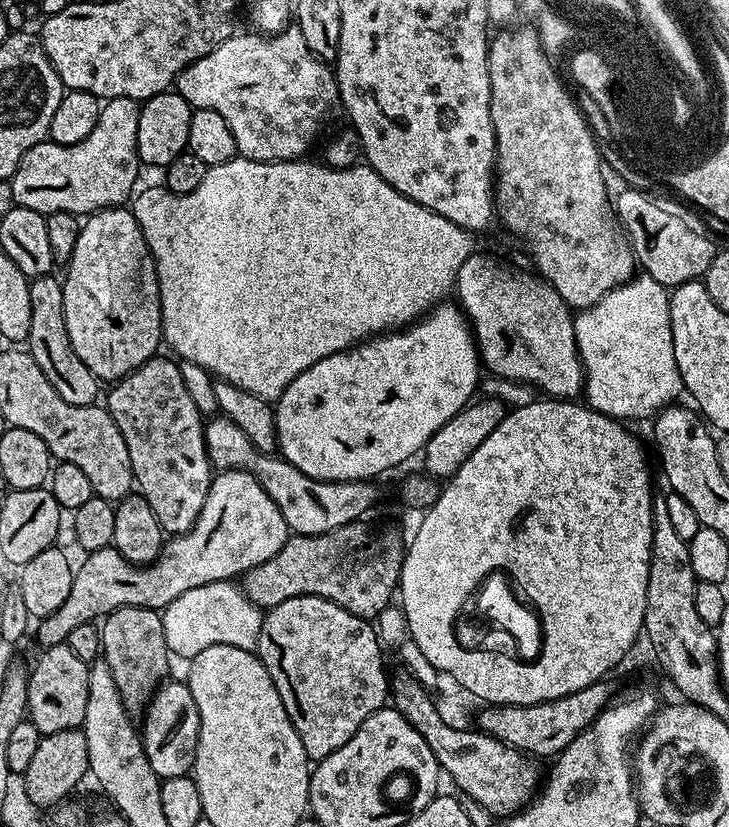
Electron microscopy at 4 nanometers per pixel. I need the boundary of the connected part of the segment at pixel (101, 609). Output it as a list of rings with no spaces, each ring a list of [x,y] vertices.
[[[234,469],[217,471],[211,477],[211,488],[205,504],[201,508],[201,513],[197,516],[196,524],[188,532],[165,539],[162,550],[158,554],[158,558],[154,558],[154,562],[132,564],[126,558],[122,558],[122,554],[118,554],[118,550],[111,546],[87,553],[83,557],[85,560],[78,564],[72,573],[70,595],[66,597],[66,602],[62,602],[62,606],[58,606],[58,610],[54,614],[43,617],[37,623],[40,624],[37,628],[35,625],[34,636],[36,632],[36,640],[40,643],[39,647],[46,649],[55,644],[65,643],[70,630],[74,630],[74,626],[82,626],[97,618],[103,618],[109,612],[119,608],[162,610],[167,604],[174,602],[174,598],[186,594],[186,590],[194,590],[194,586],[206,586],[210,582],[219,580],[232,582],[243,577],[244,573],[249,572],[254,566],[262,566],[262,562],[274,558],[274,554],[278,554],[278,550],[282,550],[289,535],[286,518],[282,518],[282,510],[278,510],[278,506],[274,506],[274,498],[270,498],[270,494],[266,494],[266,490],[262,490],[262,486],[258,482],[258,478],[254,478],[254,474]]]

